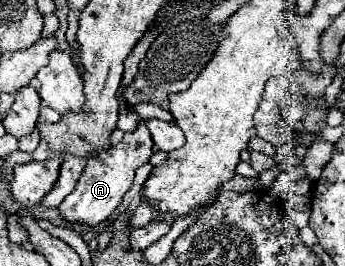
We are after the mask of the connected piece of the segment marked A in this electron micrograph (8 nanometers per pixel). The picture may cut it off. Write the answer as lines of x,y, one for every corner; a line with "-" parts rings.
139,120
135,132
125,132
125,136
121,138
119,144
101,152
101,156
91,156
87,160
87,166
85,166
75,190
59,204
61,216
67,222
83,222
89,226
97,226
103,220
107,220
111,216
111,212
123,202
123,196
127,194
127,190
133,186
135,170
141,164
149,162
151,154
153,154
153,138
147,132
145,120

